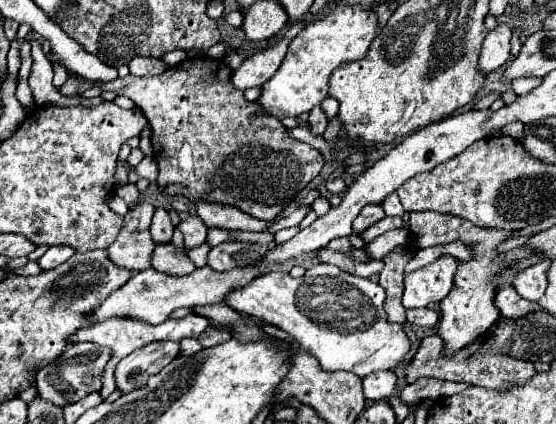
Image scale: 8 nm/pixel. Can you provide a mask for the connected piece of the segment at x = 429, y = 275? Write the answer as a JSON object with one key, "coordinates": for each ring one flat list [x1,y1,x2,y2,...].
{"coordinates":[[442,255,434,263,408,273,404,277,404,299,402,299,404,307,414,309,414,307,428,307,430,303,440,303,450,293,450,289,454,285,454,275,456,275,458,265,460,265,460,261,456,257]]}

